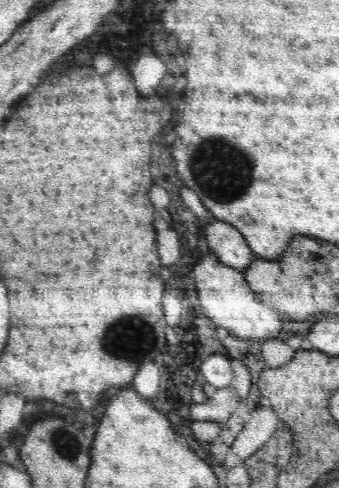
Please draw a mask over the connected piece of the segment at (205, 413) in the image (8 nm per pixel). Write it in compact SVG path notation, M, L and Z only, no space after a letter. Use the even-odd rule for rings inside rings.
M230 385L225 389L216 389L213 399L209 399L205 403L193 402L190 405L190 419L193 421L213 420L217 423L225 423L242 400L234 393Z

